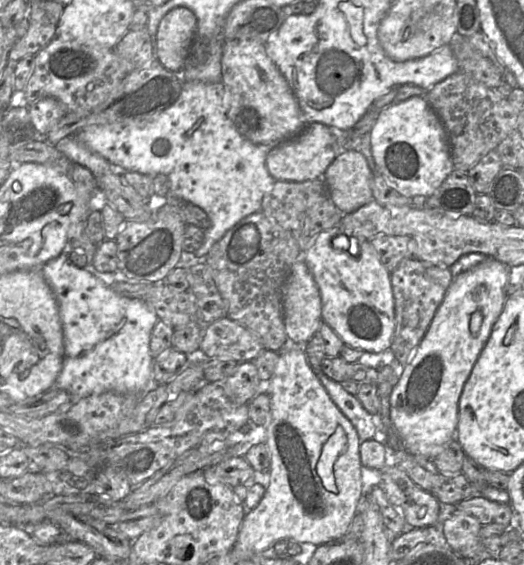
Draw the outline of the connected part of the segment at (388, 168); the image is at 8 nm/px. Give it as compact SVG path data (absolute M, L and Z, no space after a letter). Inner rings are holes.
M425 96L393 101L380 110L369 135L378 171L404 196L433 195L454 170L447 131Z

